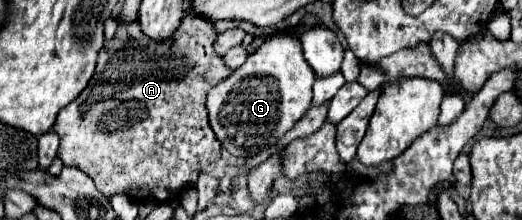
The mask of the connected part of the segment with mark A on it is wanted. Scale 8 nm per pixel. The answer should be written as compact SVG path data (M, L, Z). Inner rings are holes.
M184 16L180 28L176 30L176 36L174 40L166 40L164 44L152 44L152 40L148 40L142 32L140 32L140 26L138 22L132 22L132 24L120 24L118 22L118 30L116 30L116 36L104 44L104 48L100 50L100 56L98 56L98 64L96 64L96 72L88 84L88 88L76 98L76 102L68 104L68 108L64 108L60 112L60 116L56 118L56 124L54 124L54 132L60 136L60 148L58 148L58 158L62 160L64 166L74 166L74 168L80 168L82 172L86 172L96 188L108 198L110 194L128 194L136 200L154 200L156 204L166 204L166 202L174 202L178 198L178 194L184 190L184 188L190 188L196 184L200 172L204 166L216 162L220 158L220 150L222 150L222 144L216 140L212 128L208 126L208 110L206 110L206 96L208 92L220 84L222 80L226 80L230 76L228 68L224 68L224 60L220 56L214 54L214 48L212 44L216 42L216 32L214 32L214 26L208 24L208 20L200 20L200 16Z

